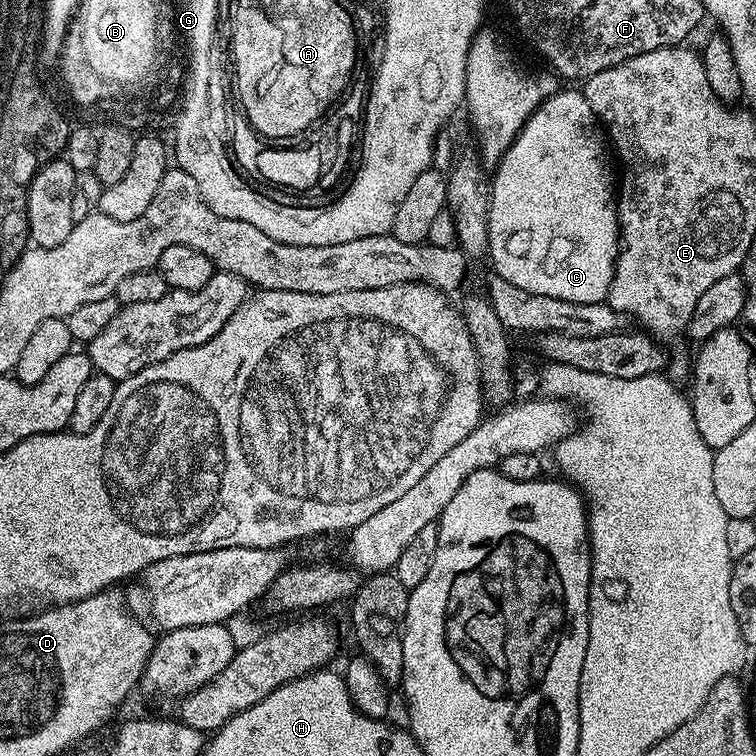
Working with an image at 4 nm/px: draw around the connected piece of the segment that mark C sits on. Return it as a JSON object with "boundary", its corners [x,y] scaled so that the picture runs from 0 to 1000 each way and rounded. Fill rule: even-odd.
{"boundary":[[[738,119],[726,132],[717,135],[706,151],[693,163],[693,169],[680,183],[676,193],[667,200],[667,208],[656,218],[648,233],[648,258],[646,262],[646,336],[651,344],[649,358],[655,364],[669,368],[679,378],[690,384],[701,384],[701,389],[722,389],[722,394],[743,394],[743,399],[775,399],[796,402],[803,398],[807,373],[812,368],[815,343],[820,335],[820,295],[815,282],[817,263],[817,233],[810,229],[810,212],[804,208],[807,190],[796,173],[786,146],[780,146],[780,135],[775,135],[771,120],[746,122]]]}

